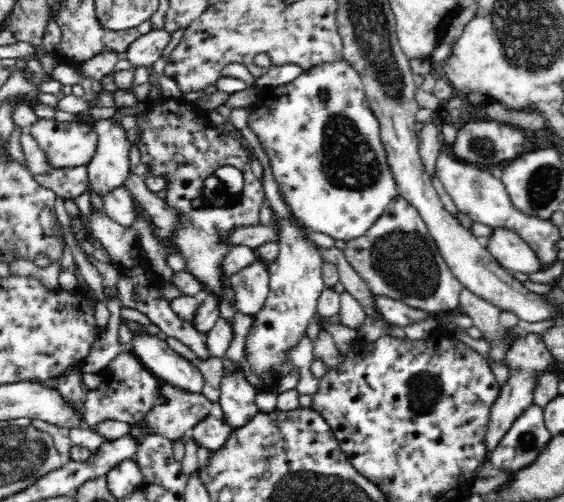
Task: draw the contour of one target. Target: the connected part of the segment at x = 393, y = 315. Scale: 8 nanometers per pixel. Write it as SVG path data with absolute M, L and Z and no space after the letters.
M372 294L372 301L374 301L376 313L382 315L382 319L390 325L397 325L401 328L416 322L416 320L422 320L424 316L431 315L431 313L412 308L402 301L394 300L381 294Z

